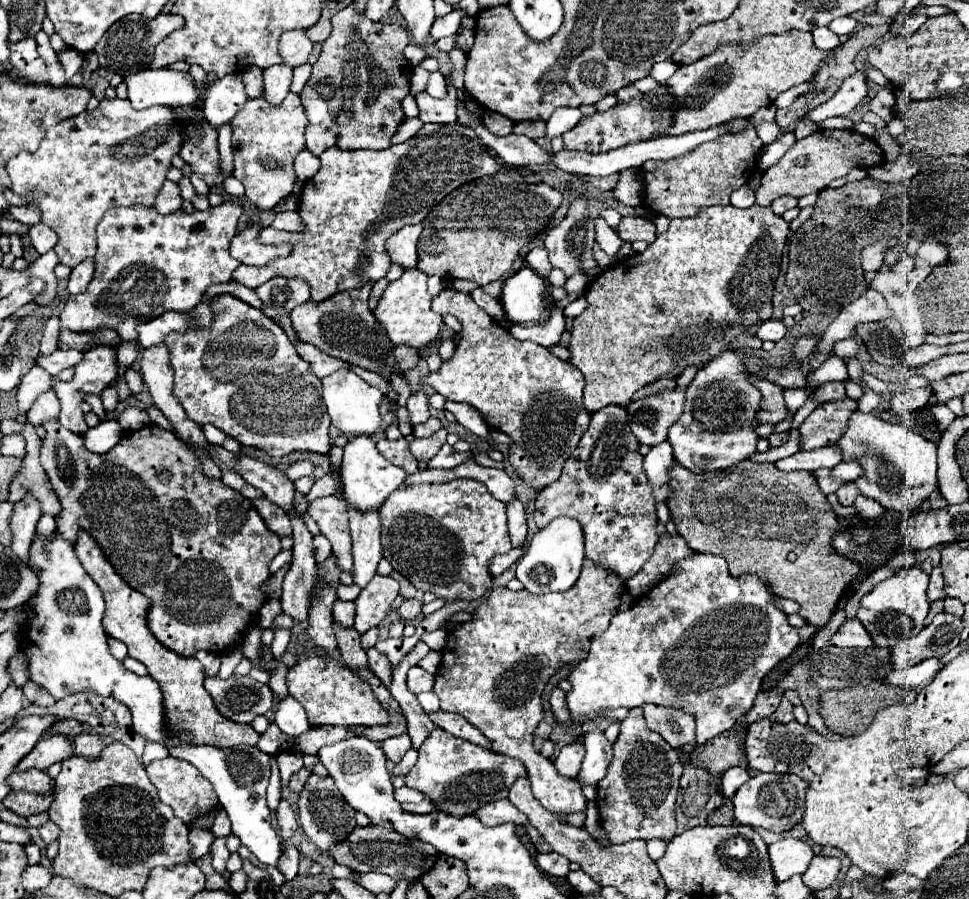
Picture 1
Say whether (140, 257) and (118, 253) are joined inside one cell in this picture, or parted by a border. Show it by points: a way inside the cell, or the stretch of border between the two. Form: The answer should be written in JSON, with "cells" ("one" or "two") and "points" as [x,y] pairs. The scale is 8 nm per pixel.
{"cells":"one","points":[[129,252]]}

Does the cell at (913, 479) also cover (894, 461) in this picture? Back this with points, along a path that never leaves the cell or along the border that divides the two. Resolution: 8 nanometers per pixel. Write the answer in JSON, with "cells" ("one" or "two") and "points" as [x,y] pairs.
{"cells":"one","points":[[910,474]]}

